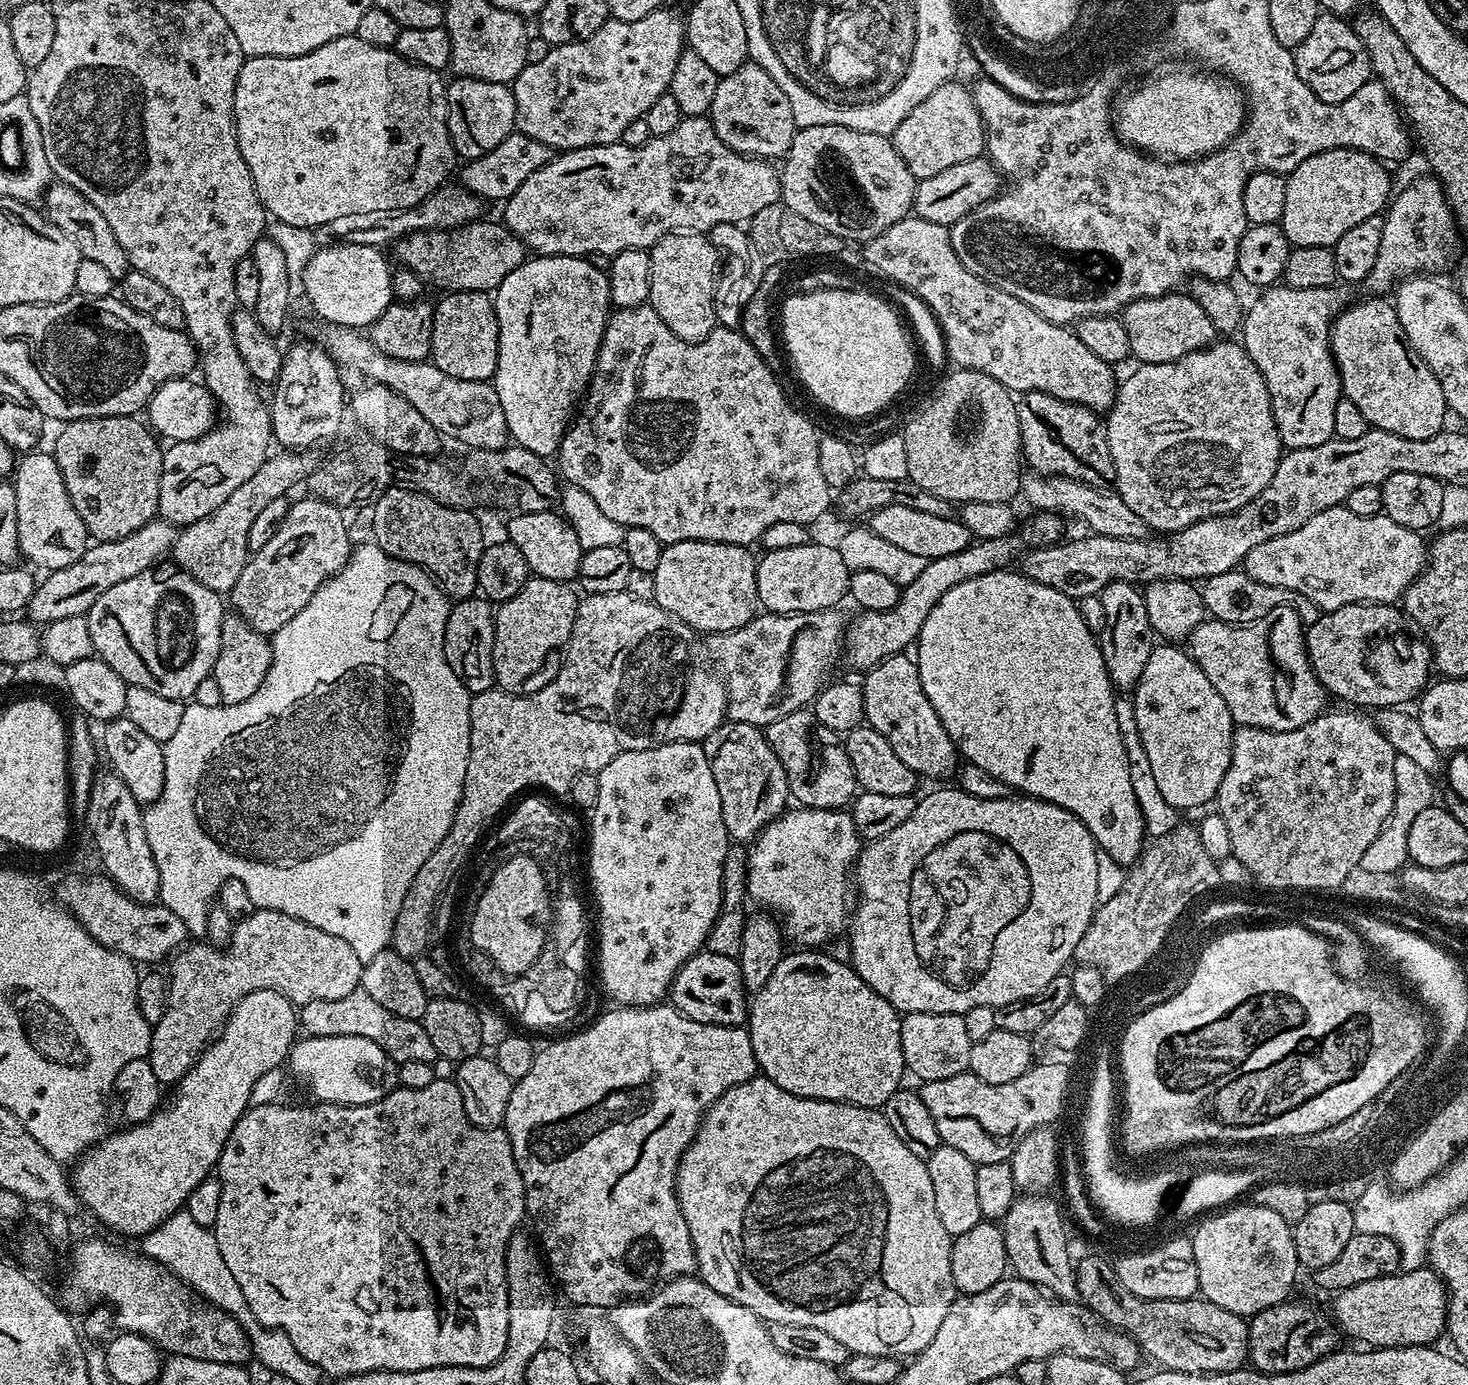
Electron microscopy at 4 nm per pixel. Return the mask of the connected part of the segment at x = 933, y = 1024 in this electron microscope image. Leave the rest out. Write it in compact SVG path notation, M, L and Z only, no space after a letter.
M906 1012L900 1021L904 1067L917 1076L917 1081L954 1078L954 1074L968 1071L973 1042L966 1030L964 1016L959 1012Z

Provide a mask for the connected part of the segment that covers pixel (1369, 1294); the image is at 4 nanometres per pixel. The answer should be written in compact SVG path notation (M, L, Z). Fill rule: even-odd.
M1425 1266L1409 1272L1370 1278L1358 1286L1335 1293L1331 1315L1345 1337L1361 1340L1372 1348L1409 1348L1415 1344L1432 1346L1442 1336L1448 1318L1448 1293L1443 1280Z

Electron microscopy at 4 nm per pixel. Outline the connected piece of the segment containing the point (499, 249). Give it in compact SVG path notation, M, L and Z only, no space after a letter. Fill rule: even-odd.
M487 218L473 220L463 228L447 232L411 232L396 241L396 256L403 267L414 270L424 281L448 292L495 293L497 286L526 259L524 243L504 227Z

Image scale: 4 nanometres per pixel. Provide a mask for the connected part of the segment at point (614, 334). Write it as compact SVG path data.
M641 306L639 308L622 308L613 311L608 318L608 325L604 331L604 337L600 343L598 350L598 358L596 359L596 371L591 382L588 383L588 391L583 397L582 403L578 408L578 415L574 422L569 423L568 430L565 432L560 450L558 453L558 472L561 477L569 485L575 485L577 488L590 494L594 498L594 502L598 504L599 510L606 514L607 518L612 518L614 522L623 525L624 528L641 528L642 530L650 530L650 534L654 534L654 538L658 538L661 544L667 546L677 544L678 542L686 542L687 540L701 540L702 542L718 542L719 544L743 544L745 546L755 545L760 539L760 535L766 530L770 530L770 526L774 526L774 522L798 522L805 526L812 526L812 523L823 514L828 508L828 503L833 503L834 492L828 487L826 478L822 478L822 466L818 466L818 442L821 433L816 432L816 428L784 397L784 392L780 389L781 381L774 373L768 369L768 363L764 361L758 354L758 350L754 350L754 346L750 346L750 342L744 337L744 333L735 327L723 328L717 326L713 328L712 333L705 340L699 342L689 342L678 338L678 334L674 334L674 330L670 330L670 326L666 326L666 322L662 322L662 318L658 318L658 314L650 306Z

